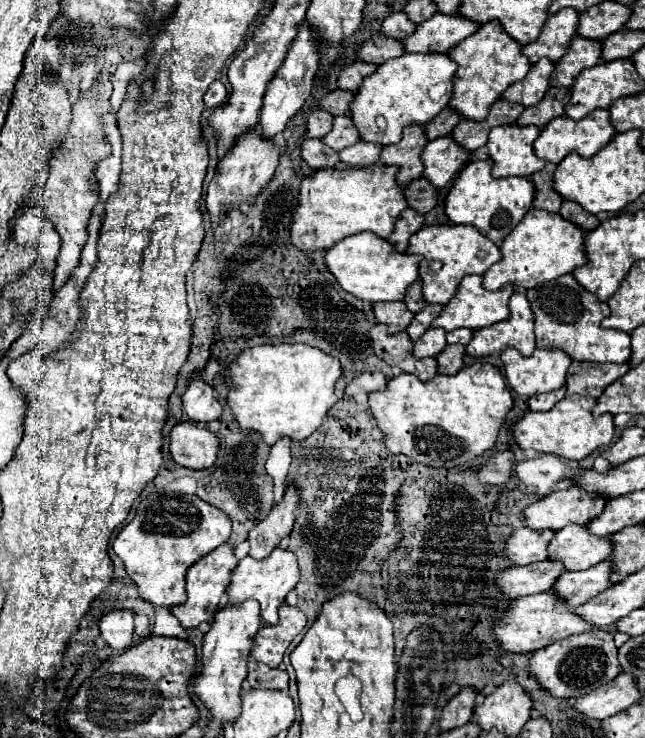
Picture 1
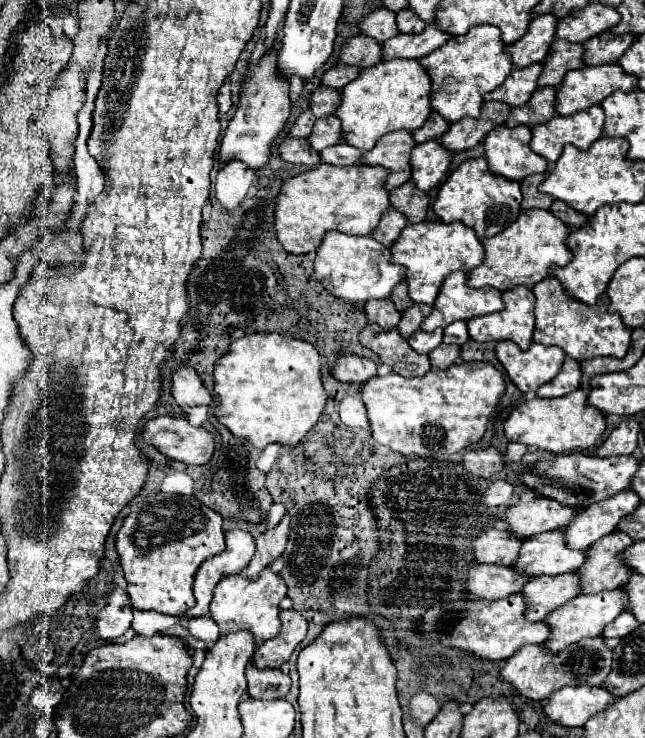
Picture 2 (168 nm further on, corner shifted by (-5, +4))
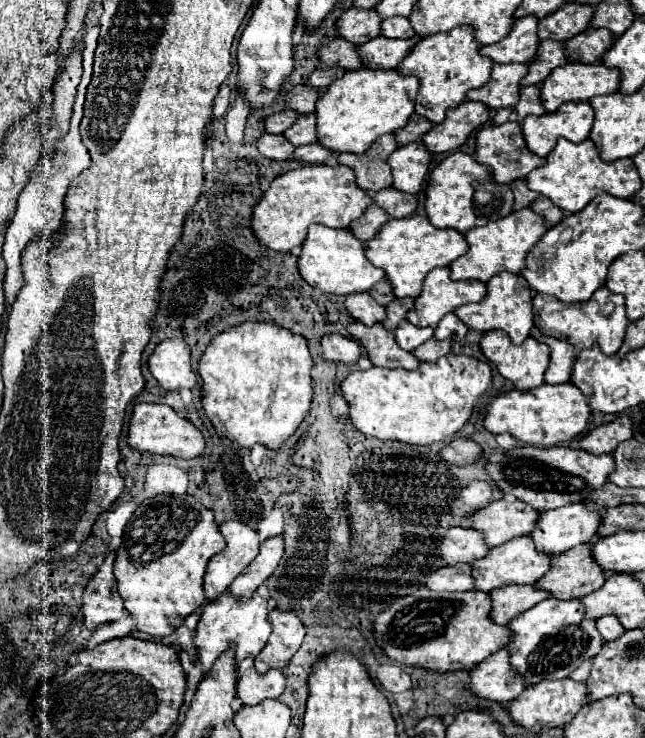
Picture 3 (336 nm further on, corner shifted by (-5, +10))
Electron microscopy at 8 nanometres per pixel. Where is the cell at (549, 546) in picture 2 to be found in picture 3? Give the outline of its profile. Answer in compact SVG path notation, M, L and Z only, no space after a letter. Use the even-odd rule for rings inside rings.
M519 536L513 538L497 548L493 548L493 552L489 552L489 556L485 556L485 560L477 560L473 564L473 576L475 576L475 588L483 590L483 592L491 592L497 586L503 584L533 584L537 582L549 568L551 568L551 554L547 552L539 552L535 548L535 542L531 536Z

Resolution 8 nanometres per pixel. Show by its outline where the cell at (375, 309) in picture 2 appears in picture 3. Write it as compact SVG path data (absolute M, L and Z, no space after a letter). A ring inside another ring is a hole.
M365 292L365 294L347 296L345 306L347 306L349 314L351 314L355 320L359 320L359 322L363 322L363 324L367 324L367 326L373 326L375 322L381 322L381 320L385 320L385 316L387 316L385 306L377 304L377 302L373 300L373 296L369 296L367 292Z

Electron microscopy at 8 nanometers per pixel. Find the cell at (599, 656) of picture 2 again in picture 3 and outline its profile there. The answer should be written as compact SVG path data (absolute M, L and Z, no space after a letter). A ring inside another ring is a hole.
M501 648L495 656L489 656L481 664L477 664L471 670L471 692L495 702L509 702L515 700L521 692L525 692L527 684L525 680L521 680L519 672L513 670L509 660L509 650Z

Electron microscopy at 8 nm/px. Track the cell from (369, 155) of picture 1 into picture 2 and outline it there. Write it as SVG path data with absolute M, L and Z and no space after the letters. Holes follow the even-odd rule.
M339 142L335 146L329 146L325 150L319 152L321 162L325 164L333 164L333 166L349 166L349 164L357 164L361 158L361 150L355 150L353 146Z

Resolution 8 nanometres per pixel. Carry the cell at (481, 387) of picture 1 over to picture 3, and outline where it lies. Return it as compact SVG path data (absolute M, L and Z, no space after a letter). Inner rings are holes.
M449 354L443 356L437 362L421 362L419 370L409 372L409 370L389 370L389 368L377 368L373 366L371 370L357 370L351 372L343 384L343 396L351 406L351 422L355 424L357 430L361 430L367 436L375 436L379 440L399 440L407 444L433 444L441 442L449 436L455 436L471 418L475 402L479 396L491 386L493 376L491 376L491 366L483 360L471 358L471 356L457 356Z

